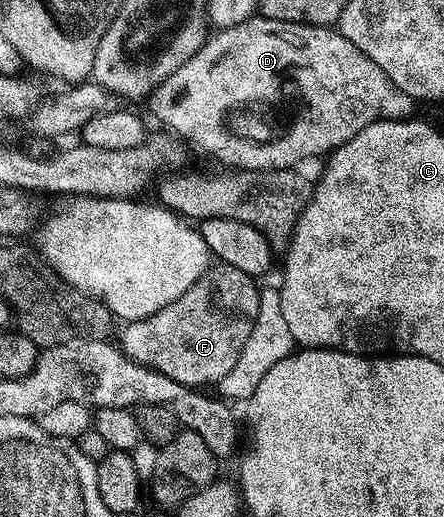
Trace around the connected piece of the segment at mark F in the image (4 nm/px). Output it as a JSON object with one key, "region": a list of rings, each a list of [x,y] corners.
{"region":[[[223,266],[220,274],[211,282],[211,290],[207,284],[190,290],[181,301],[166,306],[156,312],[153,318],[143,318],[139,322],[130,323],[127,329],[127,346],[125,353],[132,362],[140,362],[153,370],[161,371],[165,376],[177,380],[192,388],[211,388],[237,364],[242,348],[249,338],[254,326],[254,318],[258,314],[260,287],[255,287],[256,279],[252,275],[233,266]]]}

